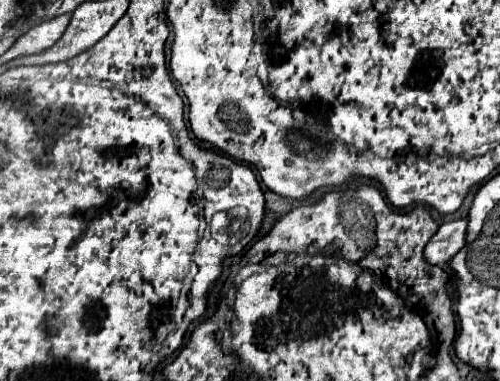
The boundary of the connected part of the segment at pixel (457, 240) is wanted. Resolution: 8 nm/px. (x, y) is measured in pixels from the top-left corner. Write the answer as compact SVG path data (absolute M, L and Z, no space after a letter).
M465 219L443 223L425 247L425 259L431 265L445 265L465 243Z

